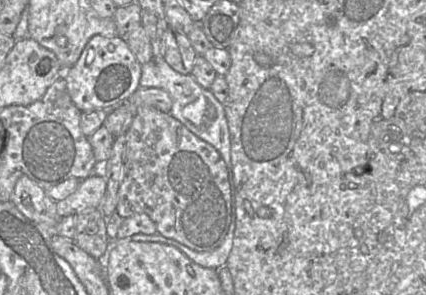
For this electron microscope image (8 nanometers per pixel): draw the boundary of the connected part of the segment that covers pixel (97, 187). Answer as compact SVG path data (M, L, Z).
M90 175L83 179L75 192L56 202L59 218L76 215L86 210L99 209L106 191L106 179L99 175Z

